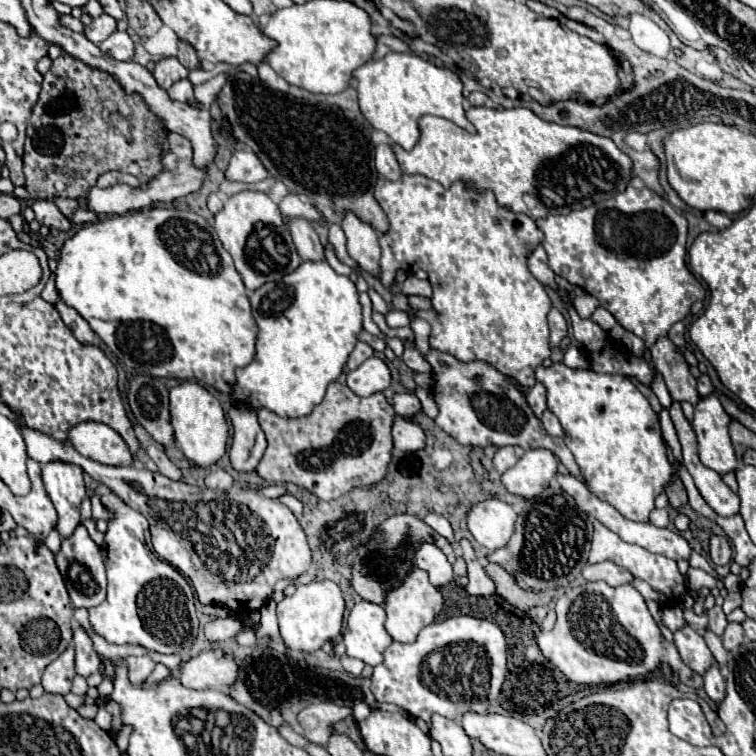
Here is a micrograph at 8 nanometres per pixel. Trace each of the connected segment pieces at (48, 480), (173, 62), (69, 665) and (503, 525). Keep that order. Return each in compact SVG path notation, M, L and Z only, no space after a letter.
M48 463L42 469L46 491L58 511L58 533L72 535L74 527L82 523L80 505L86 497L84 471L72 463Z
M166 57L166 59L162 59L162 61L156 63L154 77L156 77L156 83L162 89L168 91L176 81L188 79L188 69L182 67L182 63L178 61L178 57Z
M70 643L70 647L54 661L46 667L44 675L42 675L42 685L48 693L58 693L58 695L66 695L72 687L72 677L74 677L74 645Z
M500 499L476 503L468 515L470 533L482 547L490 551L496 551L506 545L506 541L514 533L514 525L516 525L514 509Z

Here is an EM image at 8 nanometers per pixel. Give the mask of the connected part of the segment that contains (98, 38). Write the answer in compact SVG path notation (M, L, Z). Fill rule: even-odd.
M102 13L100 17L92 19L90 25L86 25L84 35L86 35L92 43L98 45L98 43L102 43L108 35L112 35L114 31L116 31L116 19L110 17L110 15L106 15L106 13Z

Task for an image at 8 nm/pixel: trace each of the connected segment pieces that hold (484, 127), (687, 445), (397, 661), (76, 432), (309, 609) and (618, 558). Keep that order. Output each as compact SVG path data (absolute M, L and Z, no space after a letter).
M470 107L466 117L478 129L474 135L448 119L422 117L420 141L412 151L392 145L402 173L420 173L444 187L452 187L456 181L470 183L478 193L492 191L502 207L526 213L532 219L566 215L612 199L626 191L632 179L632 159L612 139L582 131L580 127L544 121L524 107Z
M672 401L670 407L670 417L672 423L676 427L680 445L682 445L682 455L684 455L684 467L688 469L688 473L692 475L698 491L702 493L702 497L706 499L706 503L718 513L718 515L734 515L740 509L740 499L738 495L722 481L722 475L718 475L716 471L710 471L708 467L704 467L698 459L698 441L694 435L694 429L690 425L690 421L684 417L680 403Z
M458 615L440 623L426 625L418 633L418 639L414 643L394 641L384 651L384 661L374 667L370 689L378 701L394 703L400 709L406 709L410 715L430 723L432 713L440 713L448 719L460 719L460 715L466 711L486 713L490 703L494 703L496 697L500 695L504 677L506 677L506 639L500 627L486 619Z
M78 423L66 433L74 449L92 461L104 465L130 465L132 453L124 439L104 423Z
M310 581L306 585L298 585L296 593L284 595L284 599L278 603L278 623L280 623L280 635L292 649L302 651L316 651L326 641L336 641L340 637L342 629L342 617L344 617L344 597L340 587L334 581Z
M594 523L594 539L592 539L592 549L590 549L590 563L600 563L600 561L612 561L624 569L628 569L634 577L648 581L656 591L664 593L670 601L682 597L686 593L686 579L680 573L680 585L678 585L678 567L674 559L668 559L664 555L654 555L646 551L644 547L624 543L616 533L606 529L602 523Z

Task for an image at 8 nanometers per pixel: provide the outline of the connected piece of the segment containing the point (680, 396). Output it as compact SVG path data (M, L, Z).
M668 337L658 339L656 345L650 347L650 357L654 359L654 367L664 375L672 399L690 401L692 405L700 401L700 395L696 391L696 379L692 377L686 359Z

